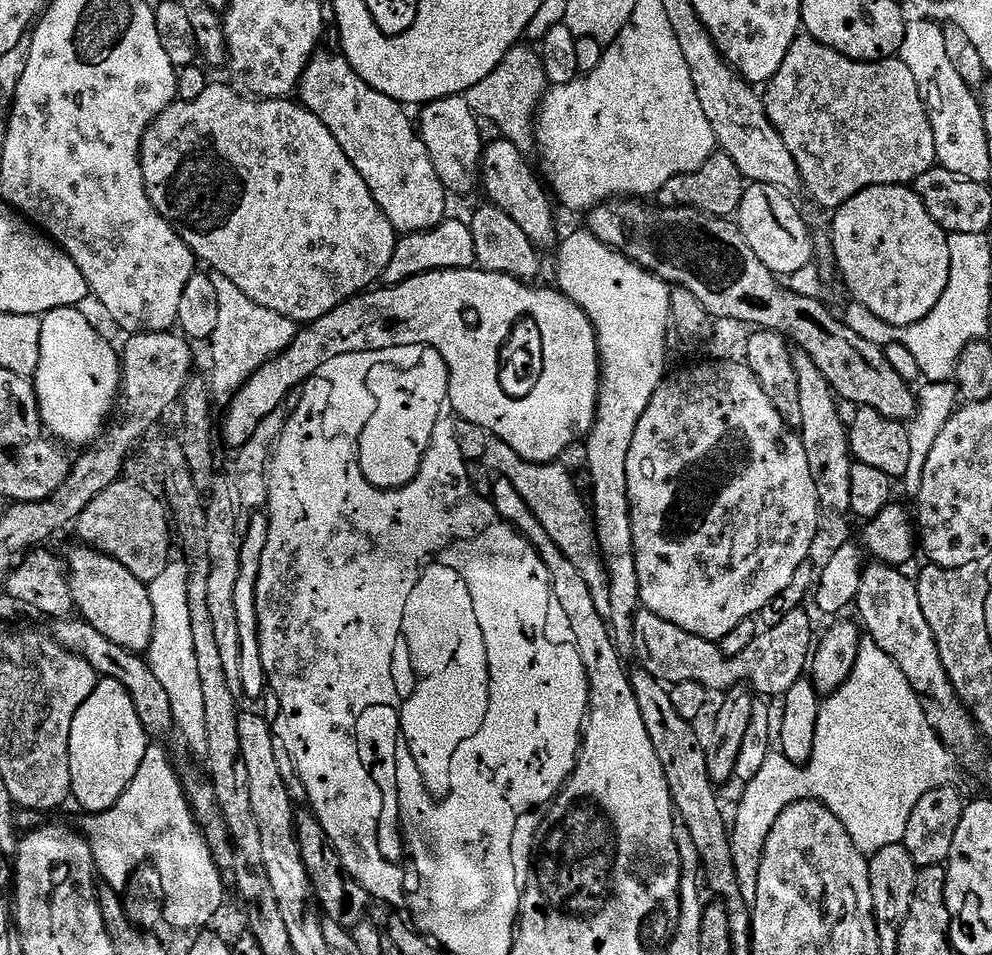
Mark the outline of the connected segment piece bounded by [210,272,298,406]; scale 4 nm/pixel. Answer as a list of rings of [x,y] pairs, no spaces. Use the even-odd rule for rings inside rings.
[[[217,272],[211,273],[214,290],[218,290],[218,327],[210,341],[212,347],[212,376],[210,392],[217,405],[231,405],[233,396],[268,360],[287,350],[296,337],[298,325],[295,320],[286,318],[266,306],[258,306],[230,278]]]

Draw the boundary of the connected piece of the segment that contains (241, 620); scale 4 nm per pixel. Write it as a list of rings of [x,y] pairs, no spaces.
[[[263,511],[251,513],[252,521],[242,532],[240,542],[240,573],[238,587],[234,589],[234,610],[238,610],[238,642],[240,643],[240,657],[238,658],[238,678],[242,682],[242,693],[245,697],[256,700],[266,692],[266,677],[262,666],[260,653],[260,627],[256,621],[256,583],[258,570],[262,566],[262,554],[266,550],[268,537],[268,518]]]

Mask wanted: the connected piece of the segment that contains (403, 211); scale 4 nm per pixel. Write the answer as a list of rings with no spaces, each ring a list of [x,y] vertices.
[[[317,51],[306,66],[304,77],[298,85],[299,103],[314,113],[322,126],[330,130],[330,134],[334,134],[338,146],[342,146],[346,158],[350,158],[354,170],[362,174],[374,202],[378,202],[382,214],[386,214],[397,233],[425,232],[438,226],[449,215],[450,196],[434,170],[434,162],[430,162],[430,154],[420,140],[419,131],[414,127],[413,117],[411,120],[401,105],[386,94],[371,88],[342,54],[336,53],[335,56],[332,52],[324,51]]]

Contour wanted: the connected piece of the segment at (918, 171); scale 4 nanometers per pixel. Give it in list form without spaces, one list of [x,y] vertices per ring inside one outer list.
[[[800,34],[766,91],[762,96],[764,113],[775,126],[779,143],[788,147],[809,194],[824,208],[835,210],[863,188],[875,184],[907,185],[937,163],[925,93],[898,58],[871,62],[852,60],[819,44],[813,36]]]

